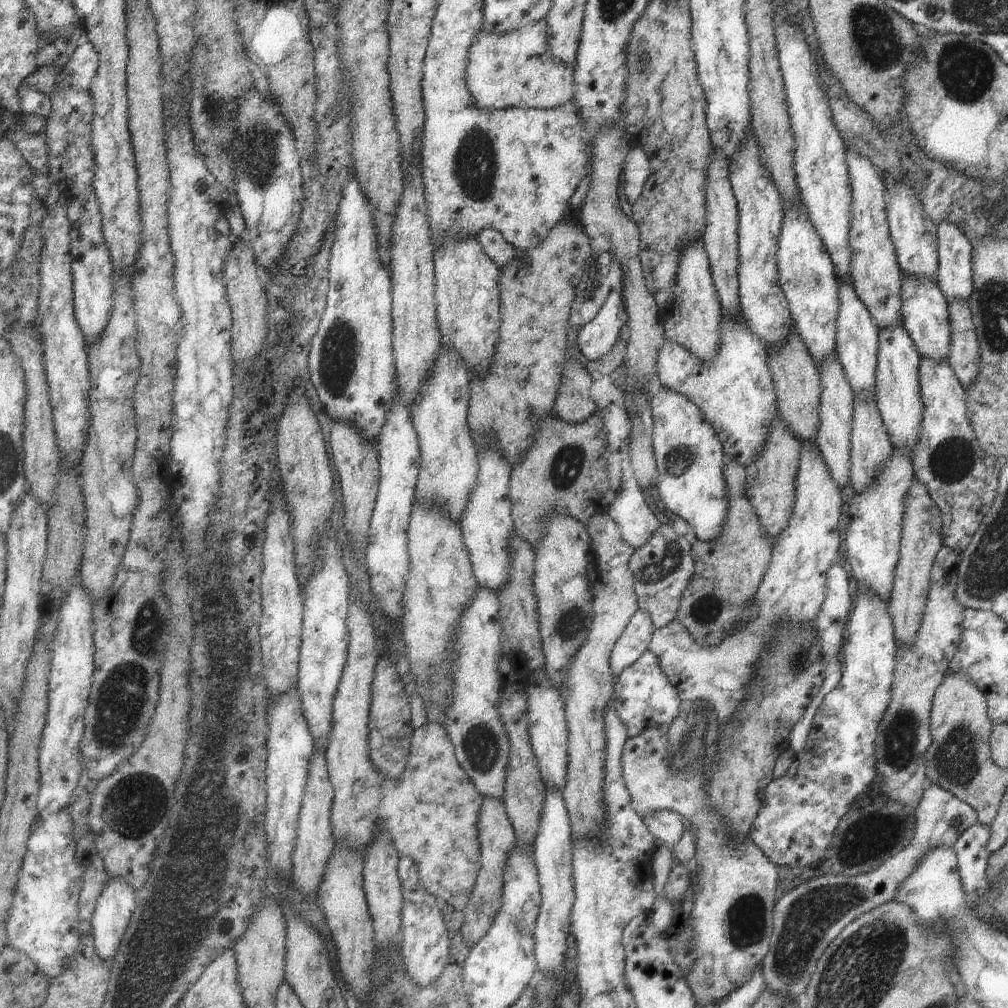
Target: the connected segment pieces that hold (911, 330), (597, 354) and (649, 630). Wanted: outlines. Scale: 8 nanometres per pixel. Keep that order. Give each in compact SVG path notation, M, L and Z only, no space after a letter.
M902 277L900 286L900 316L902 327L911 339L920 358L929 361L945 361L949 352L950 324L948 317L948 302L943 293L933 281L916 279L915 277Z
M616 288L608 292L601 310L579 331L578 348L589 363L599 361L619 345L621 328L629 320L623 289L620 292L621 296L617 294Z
M639 610L633 615L624 636L617 641L616 648L613 649L612 669L616 680L625 669L635 664L649 650L656 629L648 612Z

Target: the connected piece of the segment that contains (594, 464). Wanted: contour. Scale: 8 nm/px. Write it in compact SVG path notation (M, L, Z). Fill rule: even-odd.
M551 414L541 427L538 426L540 437L536 444L513 466L511 497L516 532L533 550L546 536L547 518L553 513L567 515L588 525L599 512L607 511L604 498L610 489L610 446L605 428L599 415L594 414L587 421L572 425Z

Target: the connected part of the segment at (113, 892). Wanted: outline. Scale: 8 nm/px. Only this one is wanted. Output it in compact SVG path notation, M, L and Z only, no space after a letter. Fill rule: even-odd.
M110 878L110 883L99 897L92 925L97 954L107 962L117 956L125 930L129 928L137 908L133 890L124 879Z

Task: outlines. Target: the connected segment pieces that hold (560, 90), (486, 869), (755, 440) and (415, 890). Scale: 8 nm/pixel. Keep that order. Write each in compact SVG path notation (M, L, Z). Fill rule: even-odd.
M546 20L500 35L483 30L470 51L468 86L482 109L559 108L571 103L578 91L575 75L574 66L556 61L550 54Z
M491 797L484 798L484 806L480 814L480 843L482 846L482 867L473 891L472 900L469 901L469 910L465 910L465 922L463 923L464 941L471 946L477 946L487 936L497 915L504 906L504 882L508 872L508 861L512 851L518 846L516 830L509 818L506 804Z
M721 314L721 318L722 338L715 361L708 364L699 363L692 354L689 354L688 349L666 340L665 346L660 349L656 380L661 385L686 395L689 402L699 408L704 414L704 419L713 426L713 430L716 430L717 439L721 442L721 446L724 446L727 458L735 459L734 462L745 470L764 448L765 437L772 420L776 417L776 396L767 366L767 354L759 341L744 325L742 318L738 319L737 323L731 323L725 314Z
M412 858L400 859L400 877L404 886L404 930L400 953L405 972L419 987L428 987L438 982L451 956L451 943L442 911L437 906L436 896L428 893L420 883L420 866Z

